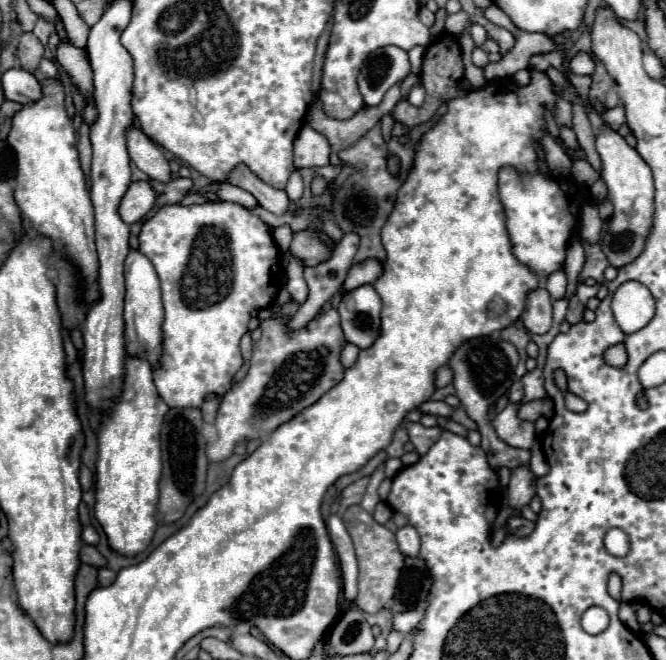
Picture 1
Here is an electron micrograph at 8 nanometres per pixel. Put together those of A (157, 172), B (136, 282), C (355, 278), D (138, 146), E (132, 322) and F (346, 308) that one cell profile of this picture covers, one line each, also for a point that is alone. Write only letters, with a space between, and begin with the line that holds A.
A D
B E
C
F

